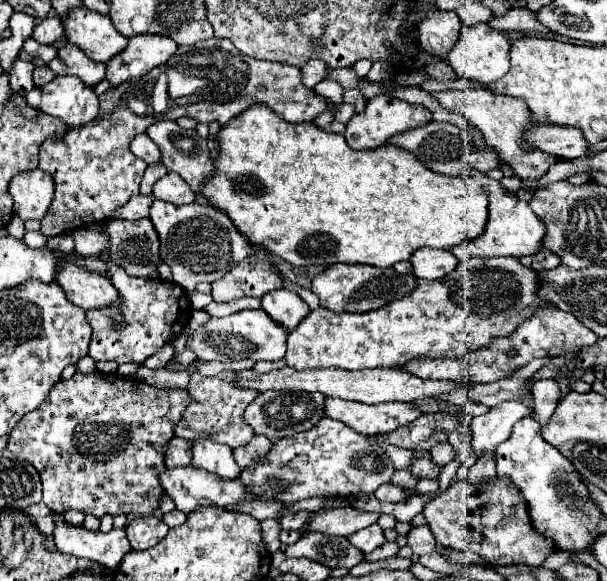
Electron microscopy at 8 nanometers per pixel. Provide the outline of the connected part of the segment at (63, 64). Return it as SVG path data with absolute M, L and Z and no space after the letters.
M69 43L57 49L57 57L49 63L49 69L55 75L77 75L89 87L105 79L105 63L97 63L89 59L83 51L77 51L77 47Z

